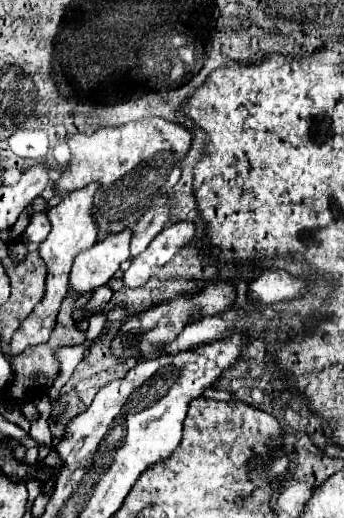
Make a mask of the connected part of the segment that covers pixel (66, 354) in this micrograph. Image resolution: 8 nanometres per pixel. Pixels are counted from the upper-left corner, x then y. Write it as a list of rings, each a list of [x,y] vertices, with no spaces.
[[[79,344],[79,346],[63,346],[57,350],[57,360],[61,364],[61,376],[57,378],[55,386],[49,390],[49,398],[51,402],[55,404],[55,396],[59,394],[61,386],[67,382],[67,378],[71,378],[75,366],[83,360],[83,354],[85,354],[85,344]]]

